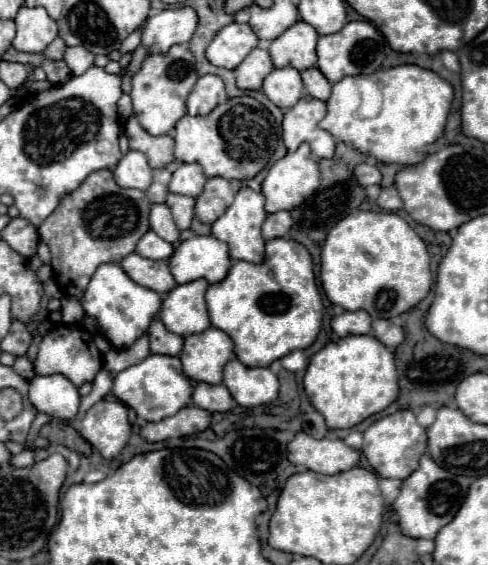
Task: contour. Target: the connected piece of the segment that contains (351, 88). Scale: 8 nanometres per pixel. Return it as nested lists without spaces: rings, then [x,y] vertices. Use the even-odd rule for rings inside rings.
[[[399,65],[335,83],[327,99],[327,115],[319,127],[329,131],[337,141],[351,143],[383,163],[415,165],[425,157],[423,147],[441,137],[451,101],[453,87],[437,73],[417,65]]]

